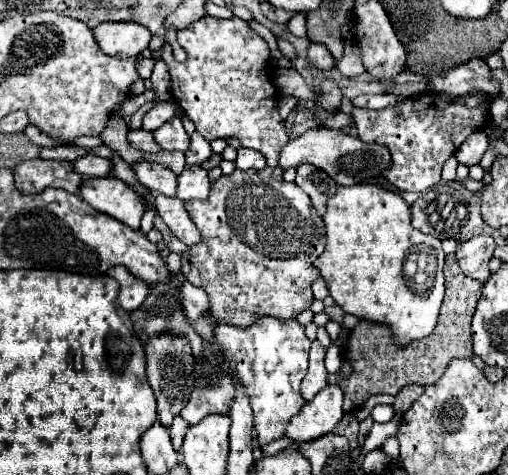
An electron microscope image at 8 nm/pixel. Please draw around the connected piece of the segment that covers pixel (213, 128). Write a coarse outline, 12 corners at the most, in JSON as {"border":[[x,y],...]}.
{"border":[[211,16],[169,46],[171,94],[207,142],[269,166],[289,142],[267,42]]}

